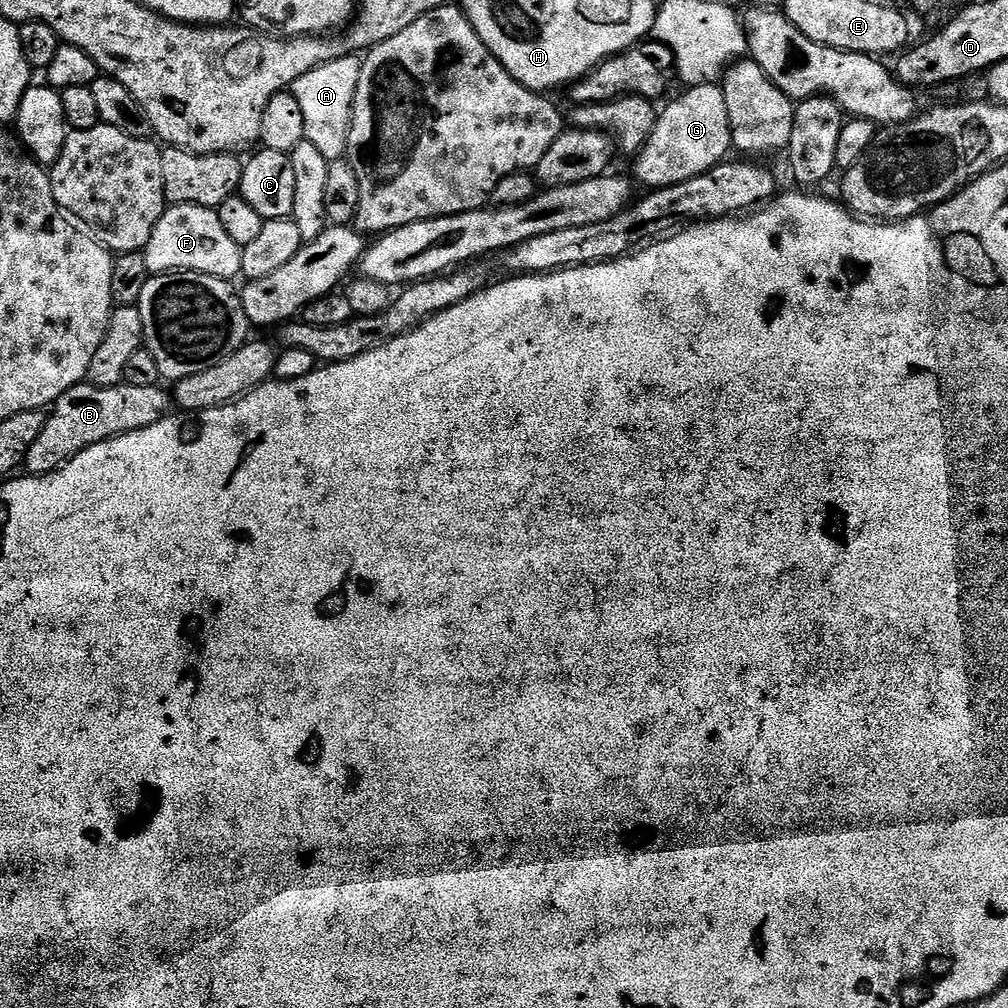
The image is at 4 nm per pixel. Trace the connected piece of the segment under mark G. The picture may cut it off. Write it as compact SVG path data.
M719 83L698 84L684 90L677 100L670 101L657 115L648 141L634 157L635 179L640 179L648 190L674 186L711 173L712 167L721 163L731 148L732 127L726 114L723 87Z

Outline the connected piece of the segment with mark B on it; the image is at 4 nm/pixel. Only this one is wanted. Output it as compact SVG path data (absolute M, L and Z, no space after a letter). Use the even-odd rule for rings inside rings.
M85 382L66 390L66 394L51 405L42 434L38 434L34 446L30 446L23 467L31 475L44 476L55 468L63 468L67 460L73 460L79 452L98 442L154 426L154 422L163 420L174 408L173 397L169 393L167 396L162 389L160 386L130 386L126 383L103 388Z

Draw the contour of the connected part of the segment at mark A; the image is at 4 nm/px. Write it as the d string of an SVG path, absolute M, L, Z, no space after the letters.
M349 54L326 62L293 82L291 91L298 98L298 106L302 109L302 118L306 118L305 140L314 142L322 158L327 160L345 159L348 151L348 135L352 121L352 103L358 90L361 57Z

